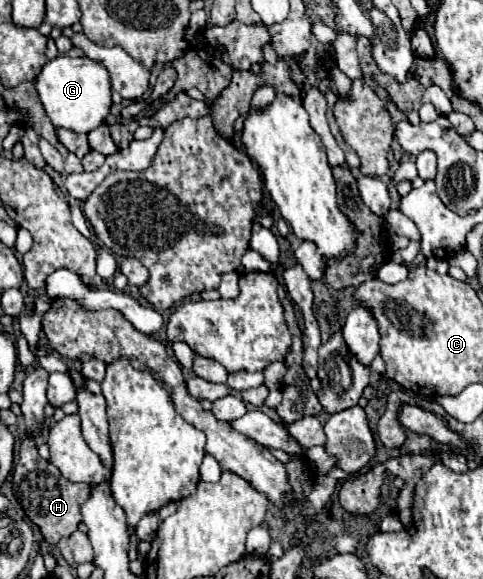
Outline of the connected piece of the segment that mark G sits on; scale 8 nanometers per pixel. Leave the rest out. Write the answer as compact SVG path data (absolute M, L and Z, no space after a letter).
M58 56L44 64L42 72L38 74L36 88L44 104L44 110L56 128L88 134L90 130L100 126L110 114L112 106L110 76L108 70L104 70L104 66L96 60Z

